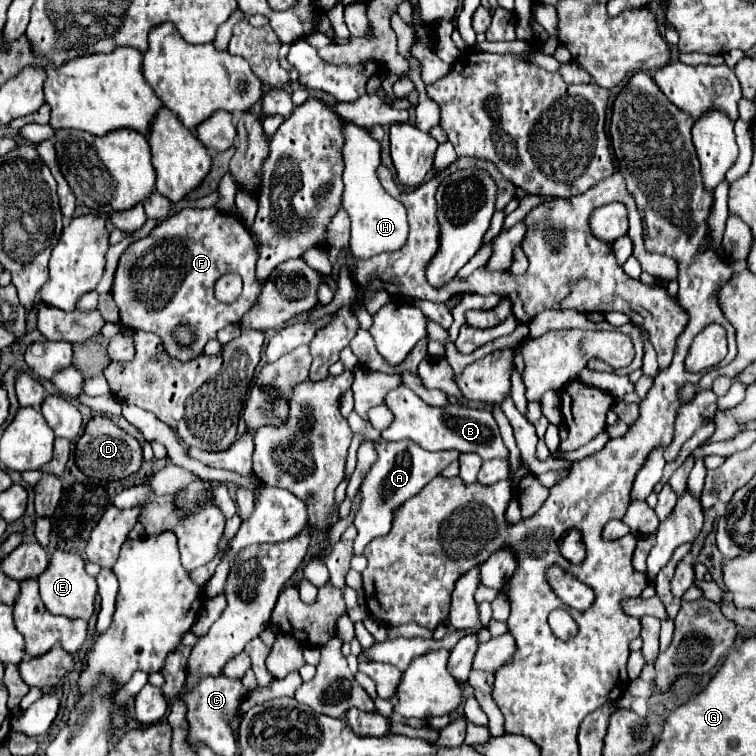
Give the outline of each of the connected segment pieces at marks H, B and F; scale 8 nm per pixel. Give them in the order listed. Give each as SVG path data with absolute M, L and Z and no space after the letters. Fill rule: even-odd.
M347 123L343 127L343 207L351 217L351 251L359 259L371 259L381 253L399 251L407 243L409 223L405 215L405 207L387 195L377 179L379 159L379 143L371 137L371 133L363 127Z
M400 385L389 392L383 399L383 403L393 413L391 425L381 431L381 437L387 441L401 441L411 439L417 445L421 445L427 451L447 451L457 449L459 453L477 453L481 459L507 459L507 449L501 441L499 427L493 419L493 415L485 409L469 409L461 405L445 405L445 407L433 407L421 401L411 389Z
M215 207L181 209L161 221L145 239L133 241L121 255L111 285L111 297L121 313L121 325L131 331L159 335L163 349L171 359L197 359L203 355L207 341L215 339L219 329L239 325L243 315L257 303L263 289L263 283L255 275L257 259L259 253L249 229L233 215L219 213ZM229 271L243 277L243 293L233 303L221 303L215 299L213 287L215 281ZM181 323L187 323L197 335L195 343L187 349L181 349L171 335Z

